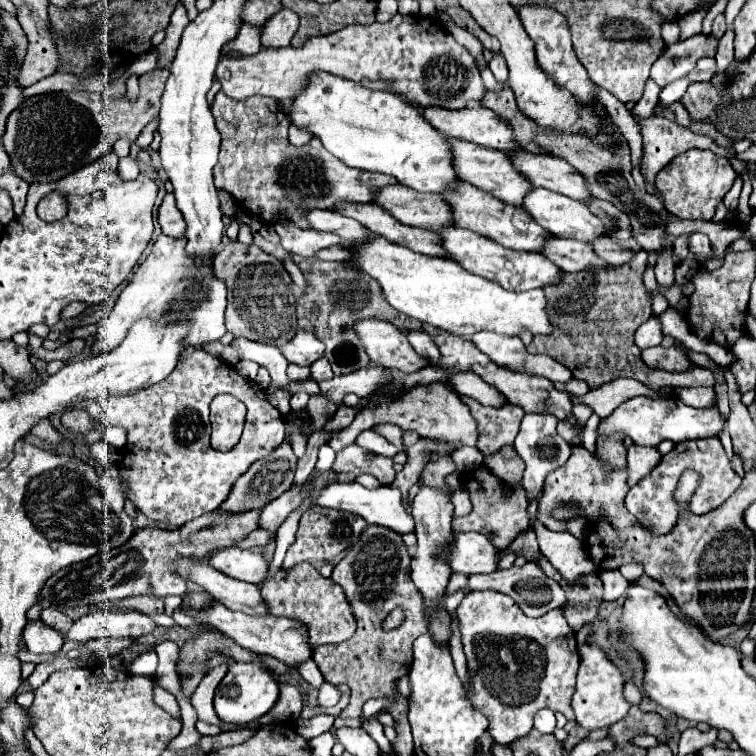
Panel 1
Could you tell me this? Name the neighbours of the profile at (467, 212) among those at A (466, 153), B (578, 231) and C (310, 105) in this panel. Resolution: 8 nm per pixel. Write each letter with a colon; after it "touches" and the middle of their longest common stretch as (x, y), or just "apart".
A: touches (491, 194)
B: touches (535, 221)
C: touches (454, 190)

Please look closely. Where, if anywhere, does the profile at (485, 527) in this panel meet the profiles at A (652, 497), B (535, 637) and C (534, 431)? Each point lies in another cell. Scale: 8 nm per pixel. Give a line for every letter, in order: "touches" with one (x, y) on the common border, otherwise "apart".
A: apart
B: apart
C: touches (525, 492)

